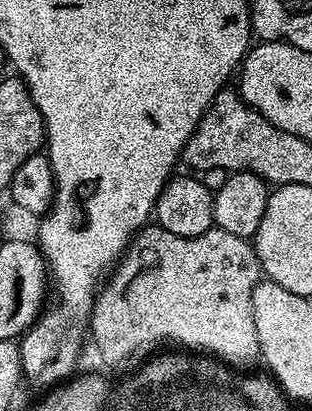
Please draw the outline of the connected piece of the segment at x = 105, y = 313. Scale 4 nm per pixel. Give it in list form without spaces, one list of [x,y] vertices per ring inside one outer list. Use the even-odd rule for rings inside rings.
[[[149,224],[128,243],[123,258],[99,287],[96,302],[92,306],[91,345],[92,342],[96,345],[101,360],[110,369],[119,372],[136,370],[140,363],[148,361],[165,344],[188,352],[215,355],[236,368],[244,366],[260,358],[252,297],[254,288],[261,280],[260,261],[255,245],[249,239],[215,228],[207,230],[202,236],[183,238],[166,232],[160,226]]]

